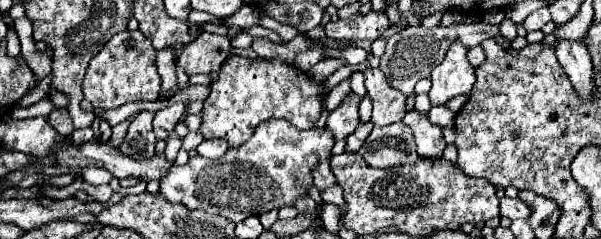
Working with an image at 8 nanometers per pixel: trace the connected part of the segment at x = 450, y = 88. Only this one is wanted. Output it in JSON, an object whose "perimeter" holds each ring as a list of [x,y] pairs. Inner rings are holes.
{"perimeter":[[[453,43],[451,49],[447,51],[445,59],[433,69],[431,73],[431,81],[433,81],[433,87],[429,91],[429,101],[431,105],[445,105],[447,101],[451,101],[453,97],[457,95],[467,95],[471,89],[473,89],[473,83],[475,83],[475,69],[471,67],[471,63],[467,61],[467,49],[461,45],[461,43]]]}

